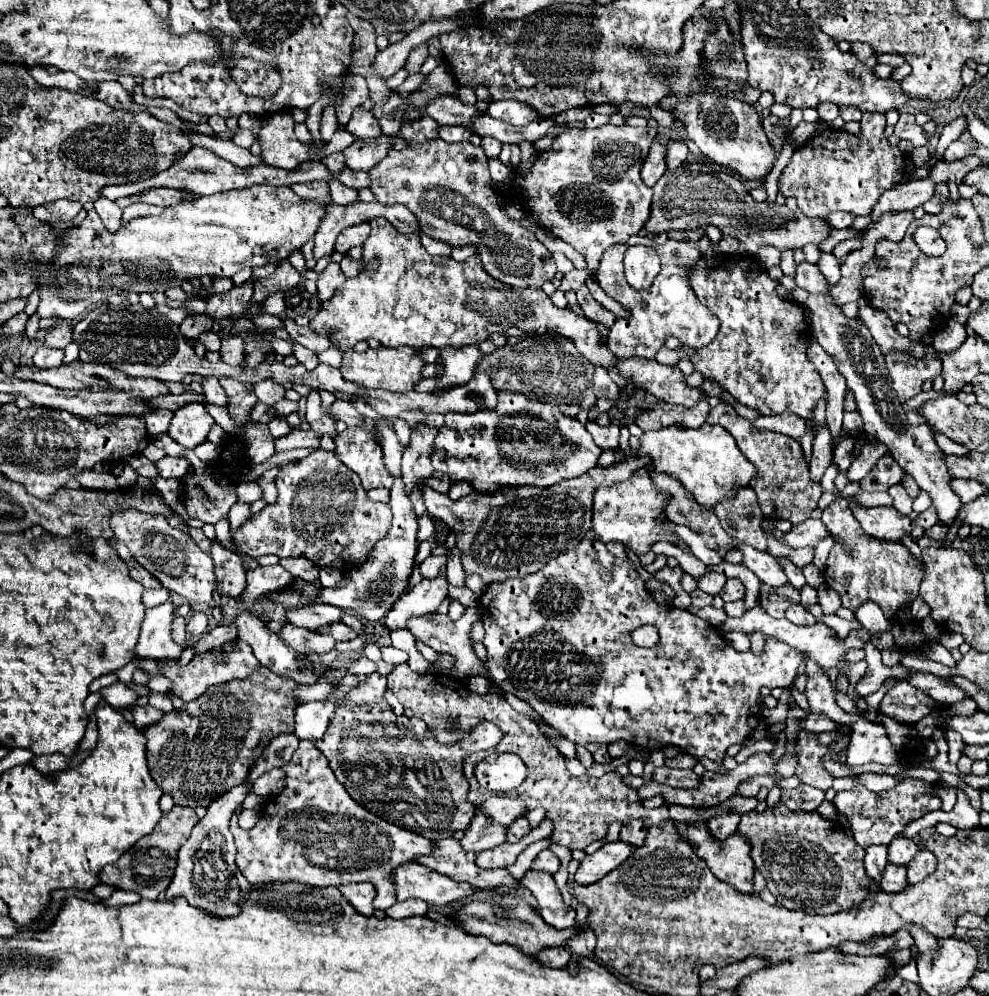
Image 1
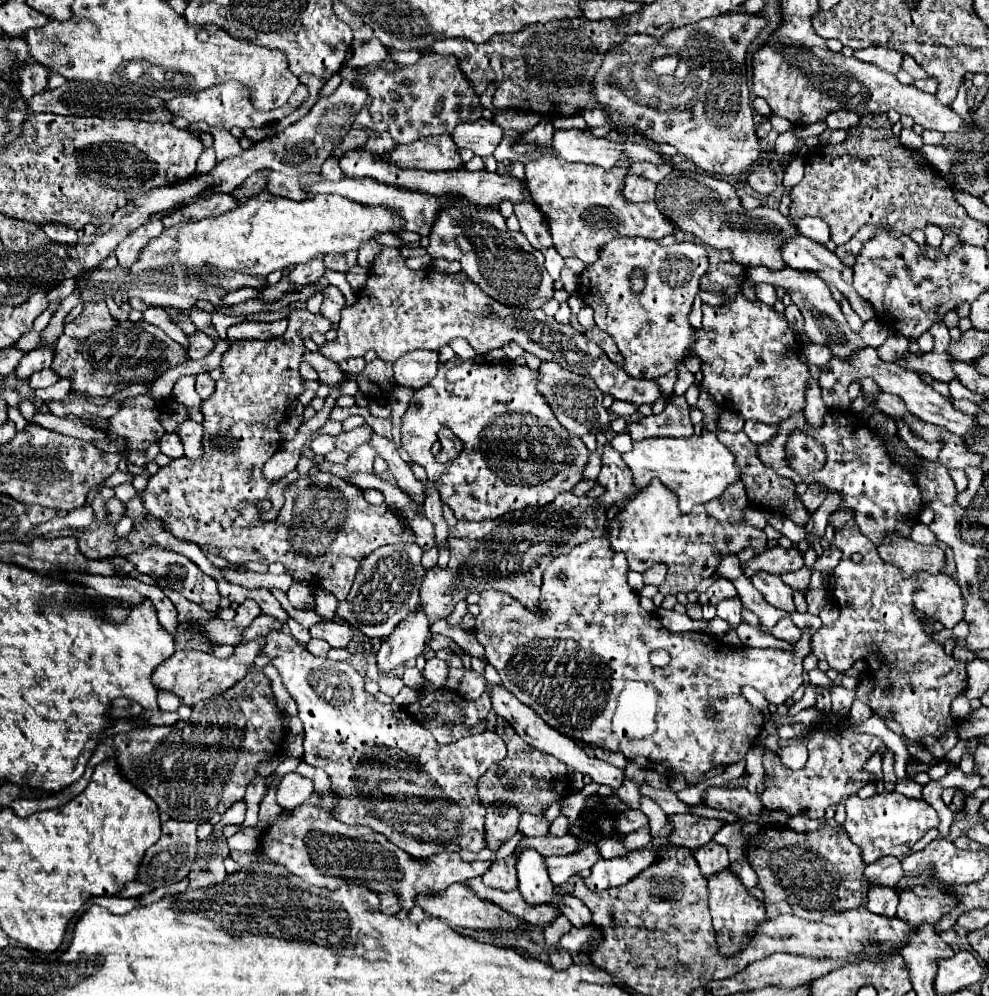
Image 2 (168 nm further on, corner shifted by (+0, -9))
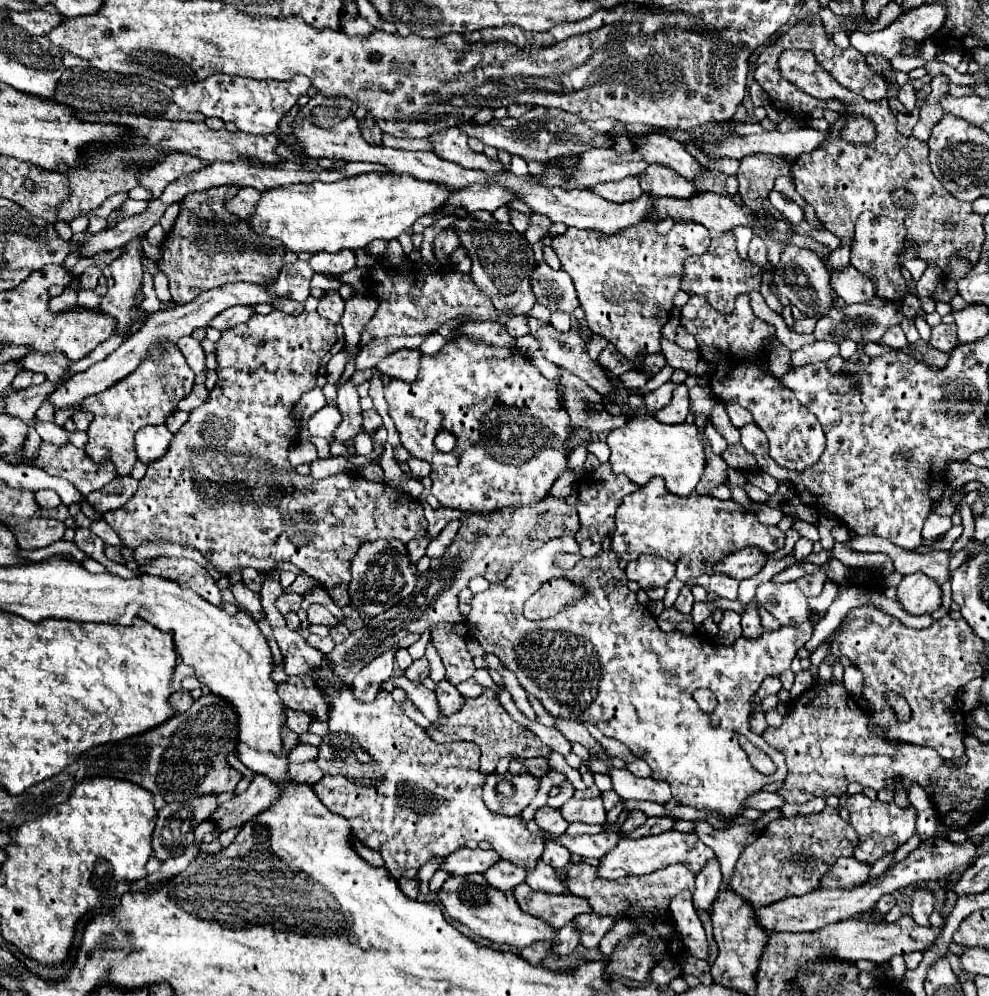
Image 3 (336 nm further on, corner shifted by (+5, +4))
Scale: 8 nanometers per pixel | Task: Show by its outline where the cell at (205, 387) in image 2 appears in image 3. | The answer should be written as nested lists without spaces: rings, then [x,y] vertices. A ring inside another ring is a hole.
[[[185,336],[185,338],[179,338],[179,344],[177,348],[183,352],[189,368],[195,372],[195,374],[201,374],[205,370],[205,352],[199,344],[199,340],[195,340],[193,336]]]

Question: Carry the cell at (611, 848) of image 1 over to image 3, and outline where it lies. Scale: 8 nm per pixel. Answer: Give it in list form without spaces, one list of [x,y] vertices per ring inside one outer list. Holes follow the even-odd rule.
[[[669,830],[663,832],[659,836],[645,836],[645,838],[623,838],[619,840],[619,844],[609,850],[605,856],[599,858],[599,866],[597,866],[597,874],[601,878],[623,878],[623,876],[633,876],[633,874],[649,874],[655,872],[663,866],[675,864],[675,862],[683,862],[689,870],[699,872],[705,862],[709,858],[713,858],[715,854],[711,854],[711,850],[707,850],[707,846],[703,846],[703,842],[693,834],[693,832],[677,832],[677,830]]]

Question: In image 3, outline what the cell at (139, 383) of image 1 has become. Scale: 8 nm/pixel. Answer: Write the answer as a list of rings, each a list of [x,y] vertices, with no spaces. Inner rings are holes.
[[[81,410],[81,412],[75,412],[75,414],[67,420],[65,428],[67,428],[67,430],[87,430],[87,426],[91,424],[91,420],[93,420],[93,414],[89,414],[87,410]]]

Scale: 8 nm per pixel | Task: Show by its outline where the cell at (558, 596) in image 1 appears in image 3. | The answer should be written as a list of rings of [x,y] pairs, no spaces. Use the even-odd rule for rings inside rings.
[[[563,536],[549,540],[535,552],[529,552],[519,564],[513,566],[513,572],[505,582],[491,584],[489,590],[475,594],[471,600],[471,612],[465,616],[465,624],[471,636],[479,640],[485,652],[499,656],[499,660],[511,672],[515,672],[519,684],[525,688],[527,694],[535,696],[553,716],[591,724],[605,736],[623,742],[637,758],[645,760],[651,766],[653,778],[671,782],[673,796],[687,806],[721,812],[721,816],[733,818],[739,816],[739,810],[743,808],[743,800],[747,796],[761,790],[761,786],[765,784],[785,780],[787,766],[783,754],[771,748],[761,736],[753,736],[749,732],[749,714],[753,710],[751,696],[757,692],[759,684],[767,676],[779,678],[781,672],[791,666],[791,660],[813,636],[815,624],[811,620],[803,622],[801,626],[783,626],[777,632],[763,632],[759,638],[751,640],[741,636],[735,640],[733,646],[715,646],[699,632],[693,632],[693,636],[681,630],[673,630],[667,634],[659,628],[653,612],[637,602],[635,592],[627,588],[625,570],[619,568],[619,558],[613,550],[599,550],[593,558],[581,558],[571,574],[553,568],[555,552],[579,554],[579,544],[573,536]],[[559,576],[583,588],[585,594],[573,600],[553,618],[527,620],[523,616],[525,600],[539,588],[539,584]],[[697,688],[709,688],[715,692],[719,700],[715,714],[707,714],[697,706],[697,702],[693,700],[693,692]],[[739,736],[751,740],[775,762],[777,772],[773,776],[763,776],[751,766],[747,752],[739,744]]]

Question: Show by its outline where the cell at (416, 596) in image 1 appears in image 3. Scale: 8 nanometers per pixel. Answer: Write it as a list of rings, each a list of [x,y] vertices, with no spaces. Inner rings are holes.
[[[393,646],[391,650],[387,650],[381,656],[377,656],[373,662],[363,666],[363,670],[359,670],[359,674],[353,680],[353,686],[355,686],[355,696],[361,702],[369,702],[371,698],[375,698],[375,694],[381,688],[381,684],[391,678],[397,650],[399,648]]]

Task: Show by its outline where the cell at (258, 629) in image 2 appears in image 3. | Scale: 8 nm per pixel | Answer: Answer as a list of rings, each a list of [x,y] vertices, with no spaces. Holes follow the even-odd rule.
[[[283,592],[283,594],[281,594],[277,600],[275,600],[275,606],[277,606],[277,610],[279,610],[279,612],[285,616],[285,614],[287,614],[287,612],[291,612],[291,610],[299,610],[301,600],[303,600],[303,596]]]

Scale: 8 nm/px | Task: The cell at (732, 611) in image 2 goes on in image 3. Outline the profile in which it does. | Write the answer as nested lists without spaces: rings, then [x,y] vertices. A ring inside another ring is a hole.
[[[725,610],[723,612],[723,620],[719,622],[717,642],[731,644],[739,636],[741,636],[741,616],[737,612],[733,612],[733,610]]]

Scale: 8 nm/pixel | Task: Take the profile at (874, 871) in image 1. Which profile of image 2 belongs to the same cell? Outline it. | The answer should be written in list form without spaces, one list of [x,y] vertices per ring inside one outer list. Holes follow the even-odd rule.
[[[872,887],[868,891],[868,905],[866,909],[884,915],[884,917],[896,917],[896,907],[898,907],[898,893],[890,887]]]

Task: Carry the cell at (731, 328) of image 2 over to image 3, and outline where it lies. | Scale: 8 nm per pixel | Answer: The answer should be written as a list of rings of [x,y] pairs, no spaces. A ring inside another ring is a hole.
[[[695,294],[681,308],[681,326],[695,336],[701,358],[713,364],[713,374],[709,376],[713,394],[721,402],[739,404],[753,414],[755,424],[769,438],[769,456],[779,466],[797,472],[813,466],[825,450],[825,434],[816,417],[808,410],[803,410],[803,406],[795,400],[795,394],[791,394],[791,390],[785,388],[779,378],[769,374],[769,370],[755,360],[761,356],[767,340],[775,334],[775,328],[751,312],[749,296],[739,294],[733,314],[723,314],[717,312],[707,298]],[[730,359],[735,359],[735,364]]]

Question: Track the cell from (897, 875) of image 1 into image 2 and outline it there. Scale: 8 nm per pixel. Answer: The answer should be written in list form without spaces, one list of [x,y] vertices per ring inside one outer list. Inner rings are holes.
[[[918,885],[912,891],[900,893],[898,919],[910,927],[922,923],[938,923],[956,905],[956,893],[952,889],[944,891],[936,885]]]

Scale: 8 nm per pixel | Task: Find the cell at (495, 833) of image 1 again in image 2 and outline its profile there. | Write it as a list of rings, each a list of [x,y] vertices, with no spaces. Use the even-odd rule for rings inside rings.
[[[486,807],[486,841],[488,849],[496,851],[518,831],[520,811],[516,807]]]

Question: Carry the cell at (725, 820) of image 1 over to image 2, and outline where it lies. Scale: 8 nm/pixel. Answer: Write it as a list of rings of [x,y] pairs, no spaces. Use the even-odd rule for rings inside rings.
[[[714,841],[700,847],[696,851],[694,859],[698,861],[698,867],[700,867],[700,873],[704,875],[704,879],[710,879],[712,875],[728,869],[728,851],[724,845],[718,845]]]

